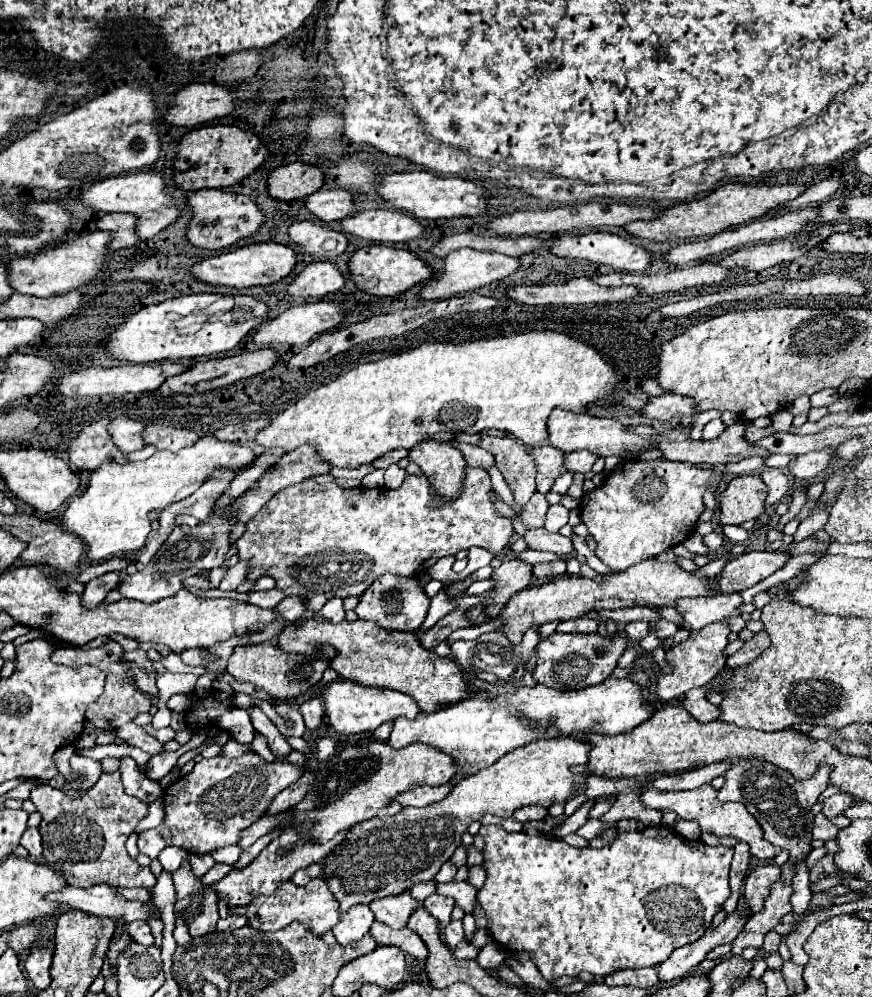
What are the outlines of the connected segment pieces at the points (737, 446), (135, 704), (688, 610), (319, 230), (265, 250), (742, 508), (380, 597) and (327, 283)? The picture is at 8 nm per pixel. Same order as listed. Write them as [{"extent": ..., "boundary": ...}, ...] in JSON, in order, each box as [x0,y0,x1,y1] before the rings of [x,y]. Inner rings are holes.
[{"extent":[656,421,770,465],"boundary":[[[738,421],[734,425],[730,425],[718,439],[714,441],[692,441],[690,435],[684,437],[684,433],[680,433],[680,429],[672,429],[668,433],[662,433],[660,437],[656,437],[658,441],[658,447],[660,451],[664,453],[666,459],[670,461],[686,461],[686,463],[708,463],[708,465],[726,465],[726,463],[736,463],[736,461],[742,461],[746,457],[770,457],[770,453],[758,445],[752,445],[746,441],[744,437],[744,431],[746,431],[746,421]]]},{"extent":[86,655,152,731],"boundary":[[[106,655],[106,657],[98,657],[96,665],[100,669],[104,669],[106,673],[106,689],[104,693],[98,697],[98,701],[94,701],[88,709],[86,709],[86,719],[90,723],[94,723],[94,727],[98,729],[106,729],[106,731],[114,731],[116,727],[122,727],[124,723],[130,723],[138,713],[146,713],[152,705],[152,701],[148,697],[144,697],[144,693],[140,693],[132,681],[132,677],[126,671],[126,665],[120,661],[120,655]]]},{"extent":[676,593,742,631],"boundary":[[[732,593],[732,595],[680,599],[676,603],[676,609],[684,619],[682,629],[700,631],[702,627],[706,627],[710,623],[718,623],[726,617],[738,617],[740,605],[742,605],[740,593]]]},{"extent":[288,221,348,259],"boundary":[[[302,221],[302,223],[294,223],[288,229],[288,235],[292,239],[292,243],[296,243],[302,253],[312,255],[316,259],[334,259],[338,255],[344,253],[348,241],[344,233],[338,231],[330,231],[326,227],[322,227],[320,223],[312,223],[312,221]],[[326,239],[334,239],[336,241],[336,249],[334,251],[324,251],[322,243]]]},{"extent":[188,243,296,289],"boundary":[[[250,243],[234,251],[226,251],[226,253],[202,259],[200,263],[192,265],[188,271],[196,281],[202,281],[208,285],[226,285],[226,287],[244,289],[244,287],[254,287],[254,285],[270,285],[284,279],[294,269],[294,263],[296,263],[296,255],[286,245]]]},{"extent":[720,475,766,525],"boundary":[[[742,475],[728,483],[720,501],[720,523],[740,525],[750,519],[758,519],[764,513],[766,485],[758,475]]]},{"extent":[356,573,430,631],"boundary":[[[386,573],[380,579],[376,579],[360,597],[360,603],[356,605],[358,619],[374,621],[376,625],[392,631],[414,631],[420,629],[422,621],[426,619],[430,607],[430,597],[424,593],[424,585],[418,577],[400,577]]]},{"extent":[286,261,344,299],"boundary":[[[316,261],[304,267],[294,281],[286,287],[286,293],[294,299],[326,297],[344,287],[344,275],[336,269],[334,263]]]}]

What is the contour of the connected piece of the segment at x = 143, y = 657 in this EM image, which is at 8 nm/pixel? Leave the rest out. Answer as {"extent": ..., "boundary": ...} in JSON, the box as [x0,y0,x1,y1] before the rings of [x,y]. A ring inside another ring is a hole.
{"extent":[121,649,156,673],"boundary":[[[141,649],[125,652],[121,659],[136,663],[140,669],[144,669],[147,673],[156,673],[151,660],[148,658],[146,652]]]}

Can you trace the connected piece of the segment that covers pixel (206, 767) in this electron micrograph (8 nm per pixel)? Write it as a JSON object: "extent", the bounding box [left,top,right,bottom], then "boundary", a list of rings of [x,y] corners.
{"extent":[138,749,304,859],"boundary":[[[252,749],[236,759],[212,757],[202,759],[194,765],[192,773],[180,777],[164,791],[164,823],[156,829],[138,835],[138,849],[150,859],[156,859],[160,851],[168,845],[182,847],[190,853],[204,855],[220,847],[236,845],[240,831],[248,829],[254,821],[264,815],[268,801],[276,793],[284,791],[304,775],[304,767],[292,765],[288,761],[264,761]]]}

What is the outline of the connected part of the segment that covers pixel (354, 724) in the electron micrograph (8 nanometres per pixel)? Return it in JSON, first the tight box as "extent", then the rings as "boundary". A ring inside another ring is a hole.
{"extent":[320,679,420,735],"boundary":[[[336,679],[328,685],[320,685],[320,697],[324,701],[326,715],[330,719],[330,725],[342,733],[342,735],[356,735],[364,731],[374,731],[382,723],[398,717],[416,717],[420,713],[416,701],[400,691],[394,689],[380,689],[380,687],[366,687],[356,681],[348,679]]]}

